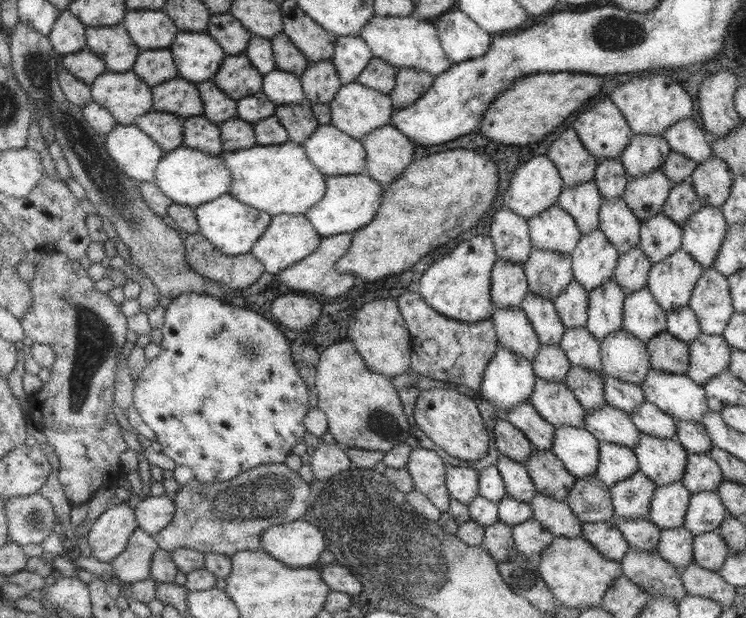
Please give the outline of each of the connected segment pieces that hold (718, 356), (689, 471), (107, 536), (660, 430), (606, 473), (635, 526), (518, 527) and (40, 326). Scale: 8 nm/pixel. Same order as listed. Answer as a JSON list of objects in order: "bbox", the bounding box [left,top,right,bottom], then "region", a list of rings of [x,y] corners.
[{"bbox":[686,334,730,386],"region":[[[700,334],[696,341],[688,344],[690,352],[686,375],[703,386],[708,380],[729,369],[730,350],[726,340],[720,336]]]},{"bbox":[681,454,722,494],"region":[[[689,454],[681,481],[690,494],[716,491],[722,481],[720,465],[709,454]]]},{"bbox":[86,501,139,562],"region":[[[123,501],[109,506],[98,516],[86,536],[92,549],[91,556],[102,562],[110,562],[124,552],[130,536],[139,527],[134,510],[127,501]]]},{"bbox":[630,401,678,440],"region":[[[644,401],[630,415],[642,434],[662,440],[676,440],[678,420],[662,412],[655,404]]]},{"bbox":[596,442,640,487],"region":[[[599,442],[599,456],[596,475],[609,487],[620,480],[630,478],[630,475],[640,469],[639,460],[632,448]]]},{"bbox":[614,517,662,551],"region":[[[636,517],[636,519],[614,518],[616,528],[620,529],[629,547],[640,549],[640,551],[654,551],[660,542],[662,529],[657,527],[647,518]]]},{"bbox":[512,517,556,557],"region":[[[534,517],[514,525],[512,536],[514,537],[519,554],[526,557],[542,555],[542,551],[546,550],[546,547],[556,537]]]},{"bbox":[20,253,128,506],"region":[[[48,253],[34,260],[36,276],[29,283],[33,292],[33,304],[20,319],[26,337],[34,343],[46,344],[56,354],[56,361],[50,369],[50,380],[39,392],[27,397],[30,412],[26,418],[41,429],[58,456],[59,481],[64,487],[72,506],[86,504],[102,486],[110,484],[110,476],[120,474],[120,456],[128,450],[120,424],[114,414],[114,384],[118,352],[126,344],[127,318],[108,293],[98,291],[94,281],[88,277],[87,269],[80,261],[73,261],[62,253]]]}]

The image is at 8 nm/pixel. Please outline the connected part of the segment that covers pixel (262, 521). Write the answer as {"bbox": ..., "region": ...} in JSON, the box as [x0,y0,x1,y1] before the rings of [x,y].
{"bbox":[154,463,310,556],"region":[[[285,463],[264,464],[250,467],[246,472],[232,480],[219,483],[201,483],[196,478],[188,485],[181,486],[174,498],[176,512],[172,521],[160,532],[154,535],[160,549],[174,551],[176,548],[191,548],[206,554],[217,552],[221,555],[232,556],[243,550],[258,550],[262,548],[260,535],[266,527],[282,525],[296,519],[304,518],[310,505],[310,483],[304,481],[300,474],[290,469]]]}

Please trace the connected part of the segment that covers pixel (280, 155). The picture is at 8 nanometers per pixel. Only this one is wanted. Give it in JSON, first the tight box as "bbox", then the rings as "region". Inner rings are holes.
{"bbox":[220,140,327,216],"region":[[[290,140],[277,145],[256,144],[250,148],[223,151],[220,155],[233,176],[229,193],[240,202],[272,216],[307,214],[325,195],[327,176],[312,164],[301,144]]]}

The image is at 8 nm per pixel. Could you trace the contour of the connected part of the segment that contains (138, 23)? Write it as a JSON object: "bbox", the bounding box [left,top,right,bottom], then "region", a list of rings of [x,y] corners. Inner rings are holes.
{"bbox":[122,9,179,50],"region":[[[128,9],[122,23],[140,50],[168,49],[179,31],[164,10]]]}

